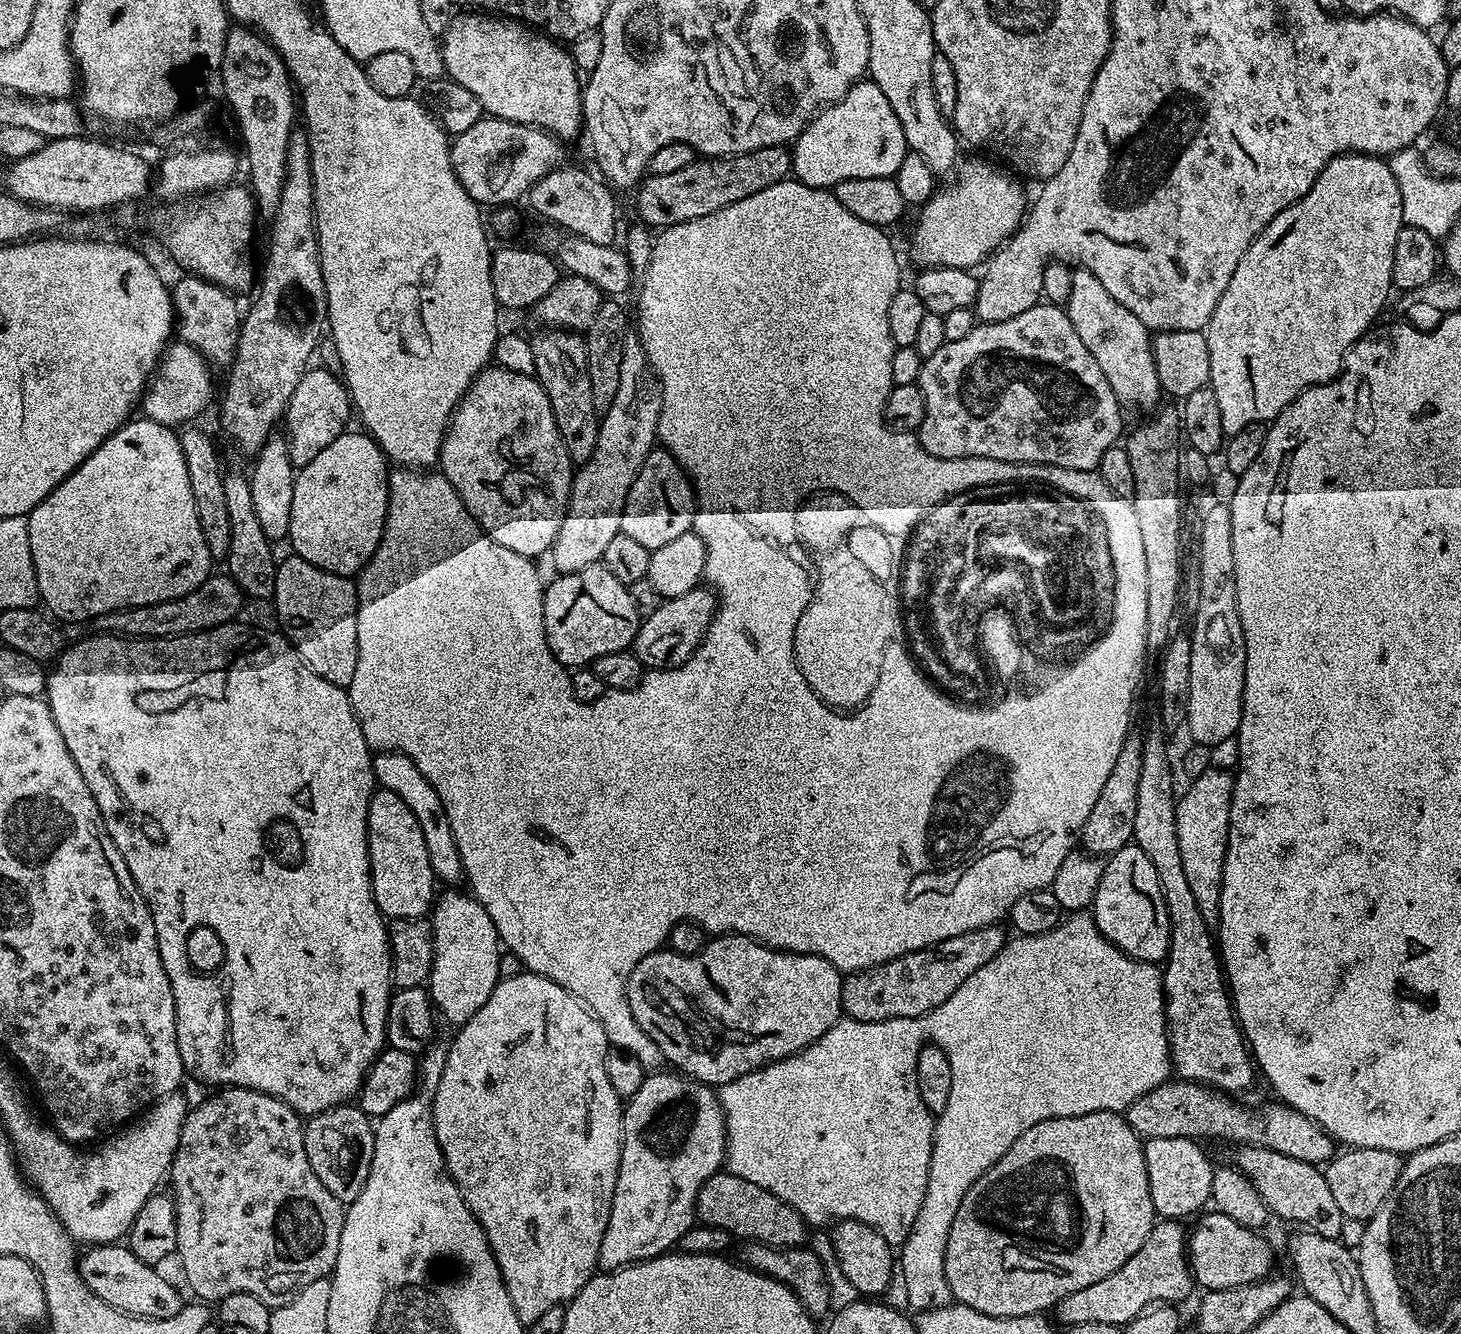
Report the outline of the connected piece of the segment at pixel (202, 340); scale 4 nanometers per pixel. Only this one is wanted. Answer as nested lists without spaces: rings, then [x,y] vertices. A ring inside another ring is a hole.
[[[184,274],[181,277],[170,288],[175,335],[204,355],[209,365],[231,365],[232,359],[236,357],[242,323],[242,308],[236,305],[237,297],[228,289],[220,288],[200,276]]]

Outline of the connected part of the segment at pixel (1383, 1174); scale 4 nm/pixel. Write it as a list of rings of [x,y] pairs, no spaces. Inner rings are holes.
[[[1353,1148],[1333,1155],[1323,1169],[1326,1183],[1334,1193],[1338,1202],[1338,1210],[1342,1210],[1345,1220],[1362,1220],[1367,1222],[1373,1214],[1386,1202],[1386,1198],[1394,1190],[1398,1178],[1404,1169],[1405,1157],[1399,1151],[1370,1150],[1369,1148]]]

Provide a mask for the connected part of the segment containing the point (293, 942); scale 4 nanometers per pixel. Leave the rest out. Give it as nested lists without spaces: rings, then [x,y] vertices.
[[[240,623],[223,624],[217,628],[210,628],[207,632],[194,632],[190,636],[165,636],[163,640],[141,640],[115,634],[95,634],[96,636],[88,636],[77,644],[69,643],[56,657],[47,673],[46,699],[50,706],[50,714],[54,716],[54,723],[62,733],[62,742],[66,742],[66,750],[70,750],[70,758],[78,762],[78,770],[82,770],[82,778],[86,778],[86,786],[90,786],[90,794],[94,794],[94,802],[98,802],[98,810],[102,814],[106,830],[114,846],[118,846],[118,854],[122,854],[138,890],[144,895],[144,901],[152,912],[154,930],[158,938],[158,950],[162,954],[162,966],[166,966],[166,974],[174,990],[178,1054],[182,1054],[185,1073],[196,1080],[216,1084],[212,1086],[253,1088],[259,1092],[277,1096],[279,1100],[286,1102],[294,1111],[300,1113],[301,1117],[307,1118],[325,1112],[328,1108],[335,1108],[338,1104],[351,1101],[359,1093],[364,1085],[364,1075],[385,1047],[388,1035],[386,1030],[388,1004],[392,1001],[394,991],[392,948],[388,944],[386,917],[380,913],[374,902],[372,876],[368,873],[368,803],[374,791],[376,775],[372,773],[373,753],[362,734],[362,726],[358,726],[347,691],[334,686],[334,682],[326,682],[326,678],[314,674],[314,670],[310,670],[310,666],[304,663],[287,636],[276,630],[267,632],[264,628],[247,628],[246,625]]]

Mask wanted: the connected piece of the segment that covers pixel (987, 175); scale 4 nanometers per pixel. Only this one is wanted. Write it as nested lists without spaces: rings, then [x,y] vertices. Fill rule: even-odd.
[[[968,160],[964,166],[961,165],[961,170],[958,180],[953,185],[948,184],[945,188],[943,185],[933,192],[931,198],[919,209],[920,221],[912,232],[912,260],[916,266],[975,269],[983,265],[1025,219],[1030,200],[1029,197],[1024,197],[1024,188],[1015,180],[1015,175],[1007,176],[1002,169],[995,168],[984,160]]]

